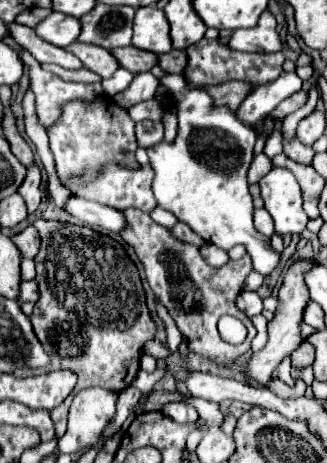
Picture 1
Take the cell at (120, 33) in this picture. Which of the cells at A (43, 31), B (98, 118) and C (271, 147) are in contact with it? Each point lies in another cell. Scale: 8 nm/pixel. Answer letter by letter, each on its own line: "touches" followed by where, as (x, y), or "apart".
A: touches (80, 30)
B: apart
C: apart

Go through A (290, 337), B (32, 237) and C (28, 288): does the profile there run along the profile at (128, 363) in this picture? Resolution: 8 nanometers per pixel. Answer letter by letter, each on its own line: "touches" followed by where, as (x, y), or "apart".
A: apart
B: touches (40, 239)
C: touches (38, 290)

